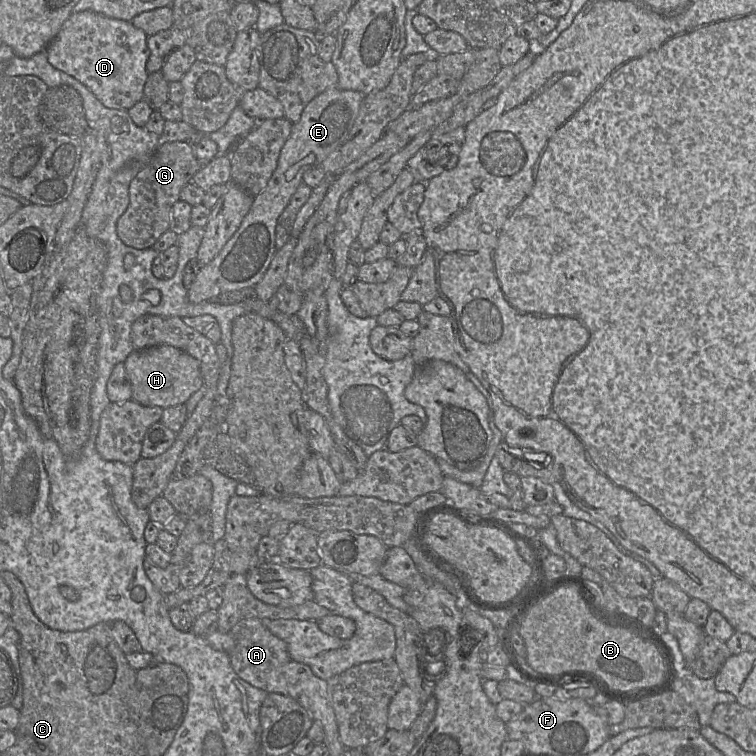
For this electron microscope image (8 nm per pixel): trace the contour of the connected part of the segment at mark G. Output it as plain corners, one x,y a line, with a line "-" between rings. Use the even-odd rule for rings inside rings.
162,141
153,157
140,168
129,185
129,205
117,221
117,235
127,246
151,248
169,229
170,212
181,189
202,168
191,143

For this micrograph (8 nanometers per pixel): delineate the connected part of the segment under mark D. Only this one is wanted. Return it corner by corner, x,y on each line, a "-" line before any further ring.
85,10
73,12
58,34
48,44
45,53
49,63
84,84
106,107
129,110
144,98
144,85
148,77
146,64
150,55
148,35
131,21
110,18

